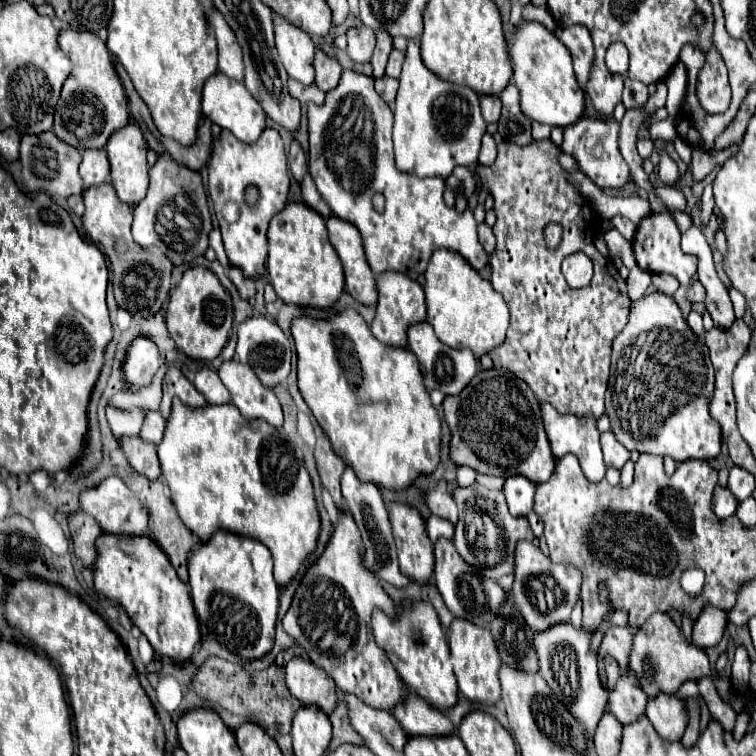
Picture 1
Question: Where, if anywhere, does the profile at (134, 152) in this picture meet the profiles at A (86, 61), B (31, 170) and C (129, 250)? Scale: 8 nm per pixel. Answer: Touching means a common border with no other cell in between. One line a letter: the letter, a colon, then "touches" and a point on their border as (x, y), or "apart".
A: touches (114, 132)
B: apart
C: touches (118, 196)

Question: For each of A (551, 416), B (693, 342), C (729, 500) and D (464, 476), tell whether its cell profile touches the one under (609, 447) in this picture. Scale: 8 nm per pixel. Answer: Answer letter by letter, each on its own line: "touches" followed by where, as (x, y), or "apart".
A: touches (602, 451)
B: touches (618, 441)
C: apart
D: apart

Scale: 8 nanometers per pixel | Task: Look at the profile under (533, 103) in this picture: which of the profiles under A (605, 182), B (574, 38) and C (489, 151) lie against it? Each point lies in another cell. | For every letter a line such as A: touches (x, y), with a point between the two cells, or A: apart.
A: touches (575, 122)
B: touches (571, 60)
C: apart

